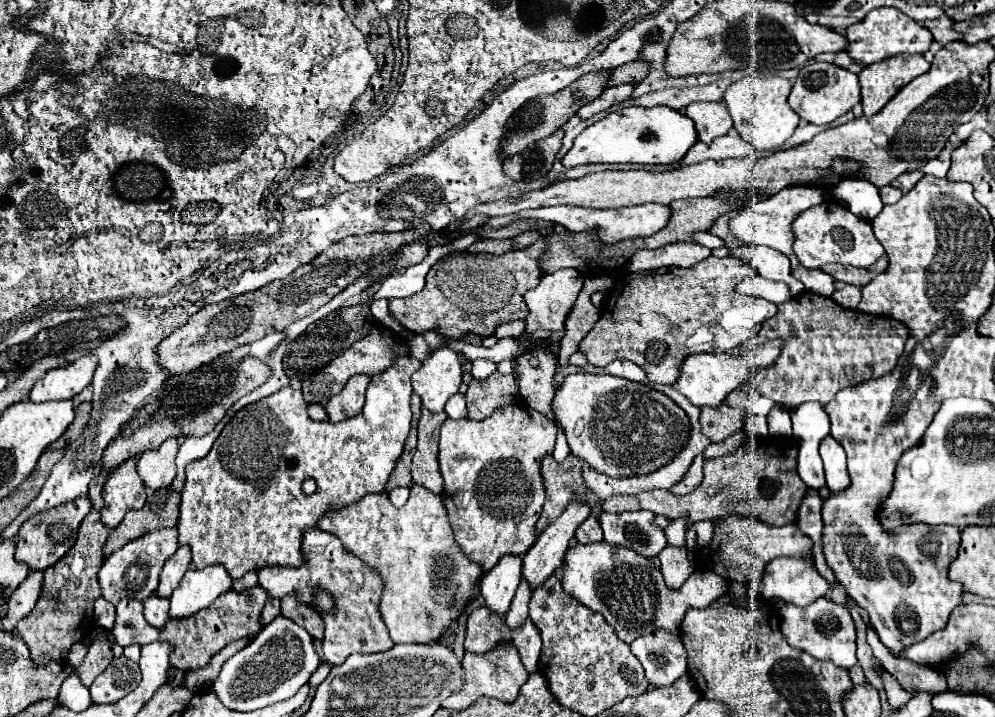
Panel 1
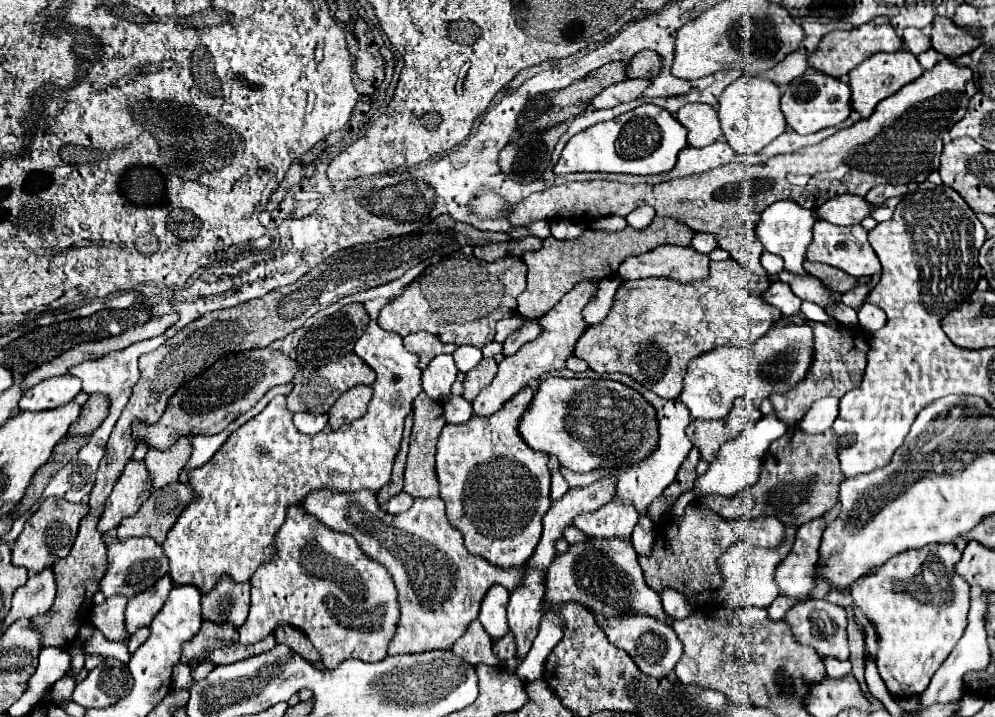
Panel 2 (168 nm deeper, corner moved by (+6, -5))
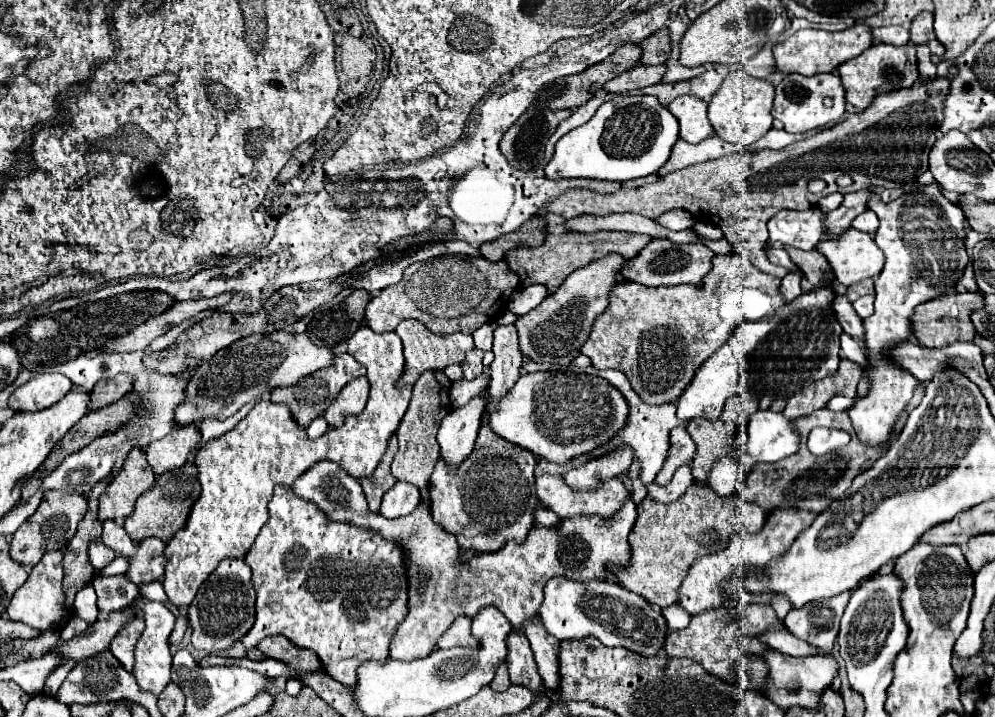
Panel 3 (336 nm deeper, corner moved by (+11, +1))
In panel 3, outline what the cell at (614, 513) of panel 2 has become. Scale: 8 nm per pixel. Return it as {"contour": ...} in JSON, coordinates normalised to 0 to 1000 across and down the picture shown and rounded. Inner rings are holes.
{"contour":[[[541,660],[539,665],[539,693],[545,707],[557,713],[561,721],[581,721],[581,718],[605,718],[605,721],[615,721],[625,702],[631,693],[631,679],[623,668],[609,668],[601,682],[593,685],[583,685],[583,682],[573,682],[569,674],[563,674],[567,668],[565,662],[555,662],[555,660]]]}

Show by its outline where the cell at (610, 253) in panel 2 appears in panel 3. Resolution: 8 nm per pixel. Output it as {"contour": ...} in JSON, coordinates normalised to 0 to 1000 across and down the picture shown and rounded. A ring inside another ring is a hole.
{"contour":[[[569,322],[565,328],[551,328],[547,342],[543,342],[543,344],[513,347],[513,353],[509,353],[507,364],[511,367],[511,375],[521,384],[525,400],[545,395],[551,400],[553,409],[557,409],[575,378],[611,356],[611,353],[625,353],[627,361],[637,361],[643,353],[643,347],[651,339],[653,339],[653,331],[639,328],[639,325],[625,325],[625,322],[579,325],[579,322]]]}

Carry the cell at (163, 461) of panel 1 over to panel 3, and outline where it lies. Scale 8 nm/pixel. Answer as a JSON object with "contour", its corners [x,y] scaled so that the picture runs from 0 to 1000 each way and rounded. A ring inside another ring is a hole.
{"contour":[[[191,590],[185,596],[177,596],[169,609],[155,615],[147,626],[147,637],[157,662],[179,654],[189,643],[189,635],[201,618],[201,598]]]}

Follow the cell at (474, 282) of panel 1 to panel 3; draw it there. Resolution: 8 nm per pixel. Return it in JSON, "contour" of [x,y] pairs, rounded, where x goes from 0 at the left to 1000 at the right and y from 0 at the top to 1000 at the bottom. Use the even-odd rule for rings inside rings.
{"contour":[[[470,356],[436,358],[430,364],[414,367],[406,378],[402,395],[384,403],[384,409],[368,425],[366,445],[368,445],[368,453],[372,459],[376,459],[378,464],[396,462],[404,445],[420,445],[438,467],[450,467],[456,462],[476,464],[482,453],[494,450],[498,442],[503,442],[503,437],[509,431],[511,417],[519,400],[521,400],[521,386],[519,386],[519,381],[511,378],[511,370],[507,364],[494,367],[486,358],[470,358]]]}

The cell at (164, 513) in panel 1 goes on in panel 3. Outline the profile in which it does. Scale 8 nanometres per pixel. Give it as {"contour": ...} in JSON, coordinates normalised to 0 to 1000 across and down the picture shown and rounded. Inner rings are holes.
{"contour":[[[189,643],[181,654],[163,660],[157,665],[157,676],[139,693],[135,715],[125,727],[125,738],[131,743],[135,755],[159,749],[165,757],[169,757],[175,749],[175,743],[179,743],[187,732],[191,710],[195,699],[201,693],[201,688],[203,682],[199,671],[199,651],[195,649],[195,643]]]}

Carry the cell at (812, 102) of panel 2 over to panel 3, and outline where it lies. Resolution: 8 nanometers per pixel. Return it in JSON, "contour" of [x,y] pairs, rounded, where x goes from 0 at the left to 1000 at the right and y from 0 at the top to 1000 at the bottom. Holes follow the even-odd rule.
{"contour":[[[826,102],[818,107],[808,105],[788,105],[786,116],[780,121],[780,138],[776,160],[782,166],[792,185],[810,185],[832,172],[840,172],[850,155],[848,141],[848,119],[842,102]]]}

